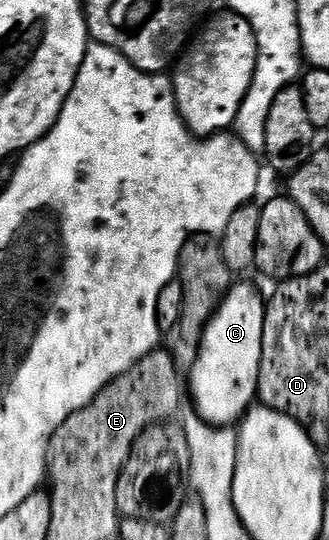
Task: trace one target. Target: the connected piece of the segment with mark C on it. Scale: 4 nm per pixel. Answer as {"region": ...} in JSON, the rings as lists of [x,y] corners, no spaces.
{"region":[[[236,283],[205,324],[204,334],[195,350],[196,358],[192,361],[192,374],[187,375],[186,385],[192,388],[195,412],[208,425],[235,426],[257,400],[265,308],[265,294],[260,294],[252,285]]]}

